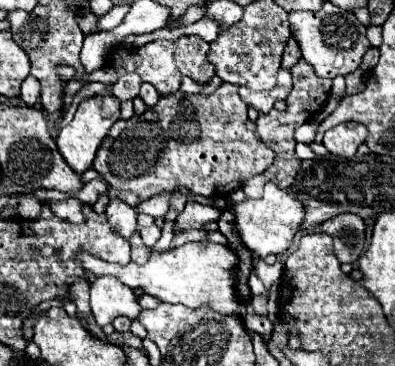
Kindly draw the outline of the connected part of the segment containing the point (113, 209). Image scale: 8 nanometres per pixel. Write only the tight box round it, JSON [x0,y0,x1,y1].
[106,198,138,240]

